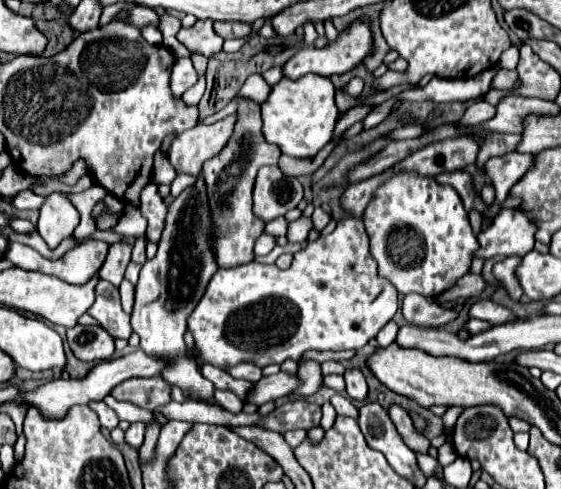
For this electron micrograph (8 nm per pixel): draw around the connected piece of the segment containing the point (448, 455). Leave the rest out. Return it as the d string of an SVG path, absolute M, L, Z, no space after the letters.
M447 441L441 449L439 449L439 463L445 467L449 463L453 463L457 459L457 453L455 453L455 447L451 445L451 441Z

